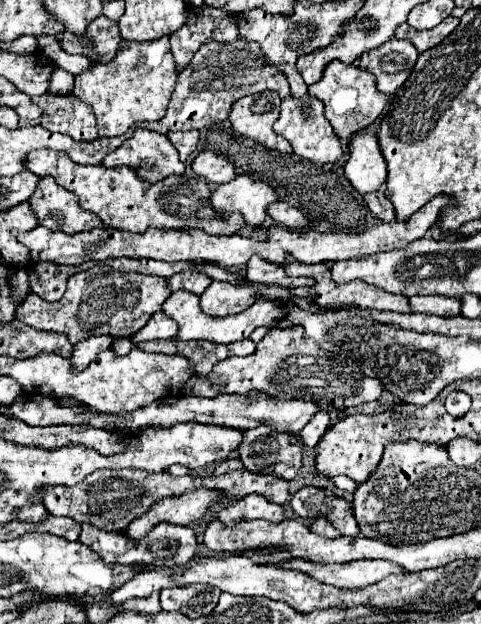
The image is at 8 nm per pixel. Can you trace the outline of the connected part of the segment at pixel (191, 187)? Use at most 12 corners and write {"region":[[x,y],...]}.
{"region":[[53,149],[27,171],[53,177],[107,227],[201,229],[267,241],[265,227],[219,219],[195,175],[157,183],[131,167],[79,165]]}

